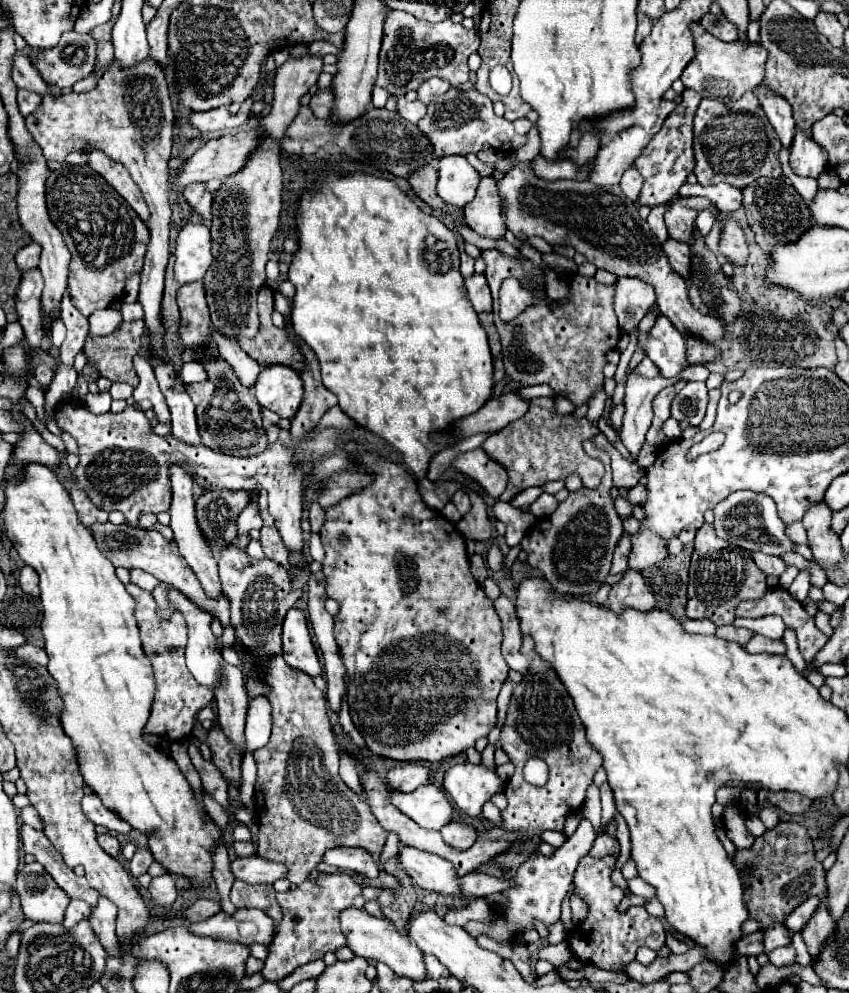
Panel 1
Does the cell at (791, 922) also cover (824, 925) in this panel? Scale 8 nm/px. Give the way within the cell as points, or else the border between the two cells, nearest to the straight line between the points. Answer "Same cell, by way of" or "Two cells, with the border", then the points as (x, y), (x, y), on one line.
Two cells, with the border (801, 932), (804, 925), (806, 925), (814, 911), (818, 908), (821, 896)

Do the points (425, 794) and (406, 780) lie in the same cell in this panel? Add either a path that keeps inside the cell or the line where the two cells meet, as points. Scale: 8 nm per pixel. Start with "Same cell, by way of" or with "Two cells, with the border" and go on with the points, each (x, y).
Two cells, with the border (388, 787), (390, 789), (393, 789), (395, 792), (410, 794), (413, 793), (416, 789), (418, 789), (420, 785), (425, 785), (429, 782)

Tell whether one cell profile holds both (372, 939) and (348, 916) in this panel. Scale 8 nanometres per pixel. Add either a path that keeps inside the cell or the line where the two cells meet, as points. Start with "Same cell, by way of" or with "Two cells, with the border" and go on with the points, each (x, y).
Same cell, by way of (371, 939), (357, 933)

